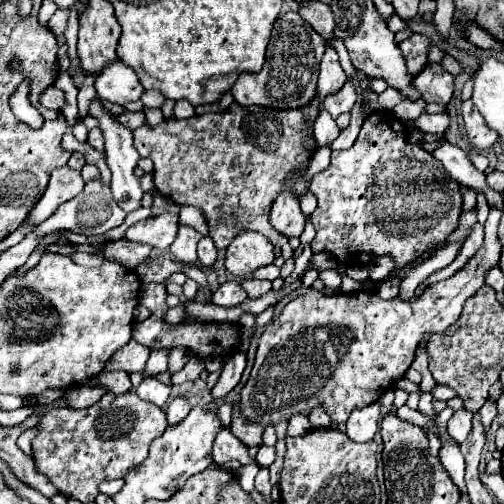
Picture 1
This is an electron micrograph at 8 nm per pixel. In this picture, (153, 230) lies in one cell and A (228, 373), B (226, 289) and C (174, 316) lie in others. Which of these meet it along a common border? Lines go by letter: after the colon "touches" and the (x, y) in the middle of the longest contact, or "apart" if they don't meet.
A: apart
B: apart
C: apart

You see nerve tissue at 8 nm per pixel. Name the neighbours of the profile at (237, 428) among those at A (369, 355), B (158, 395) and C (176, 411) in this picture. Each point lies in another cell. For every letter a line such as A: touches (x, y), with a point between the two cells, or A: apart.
A: touches (246, 419)
B: apart
C: apart

